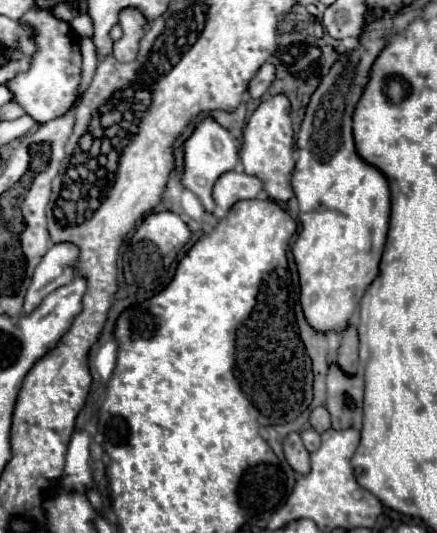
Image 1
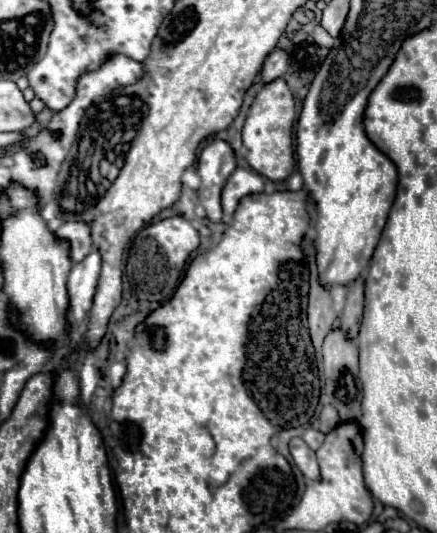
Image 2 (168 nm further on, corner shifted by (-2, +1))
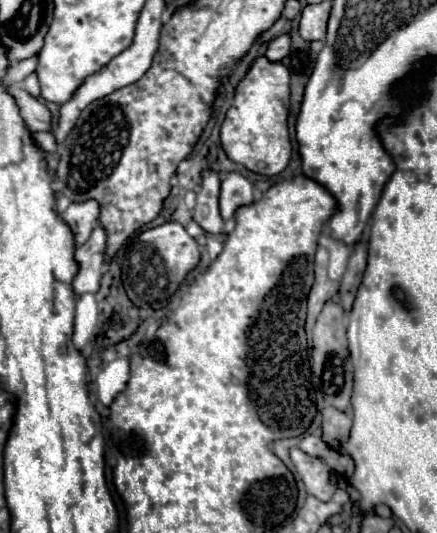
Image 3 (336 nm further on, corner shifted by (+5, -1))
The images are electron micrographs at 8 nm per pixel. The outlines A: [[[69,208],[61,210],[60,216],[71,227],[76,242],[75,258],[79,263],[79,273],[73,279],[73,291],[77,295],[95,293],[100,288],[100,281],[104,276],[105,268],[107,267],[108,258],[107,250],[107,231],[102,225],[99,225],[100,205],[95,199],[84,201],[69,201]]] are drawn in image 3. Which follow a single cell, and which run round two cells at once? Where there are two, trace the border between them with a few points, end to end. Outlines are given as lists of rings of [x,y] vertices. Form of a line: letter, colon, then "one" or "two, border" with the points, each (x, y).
A: two, border (98, 224), (92, 230), (90, 236), (77, 247)

